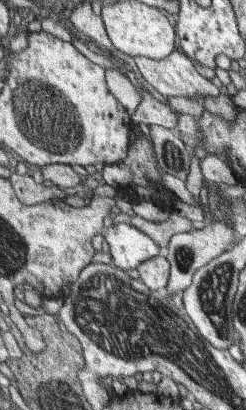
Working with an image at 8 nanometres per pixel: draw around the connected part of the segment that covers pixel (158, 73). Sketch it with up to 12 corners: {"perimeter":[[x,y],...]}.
{"perimeter":[[179,50],[158,60],[135,60],[165,97],[198,100],[221,90]]}

